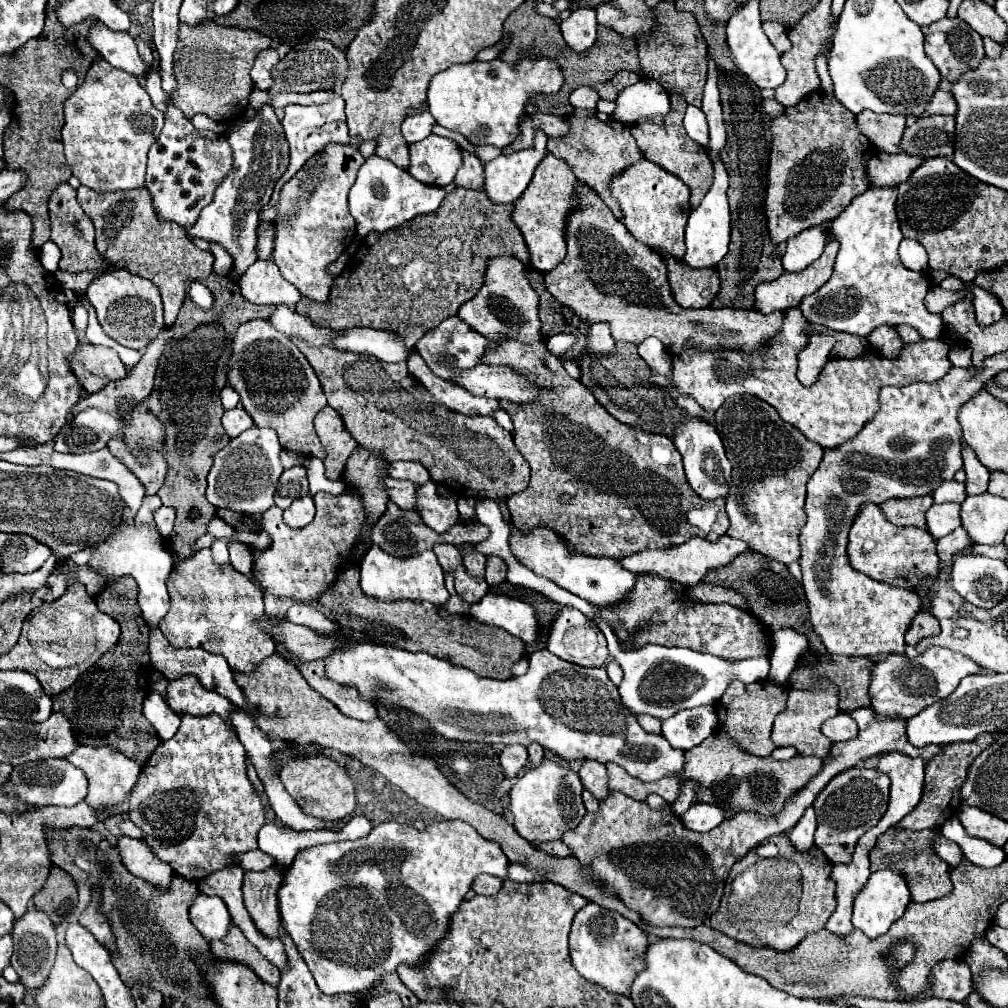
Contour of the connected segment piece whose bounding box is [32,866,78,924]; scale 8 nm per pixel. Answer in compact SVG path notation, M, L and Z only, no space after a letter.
M52 866L46 884L32 898L32 902L36 908L44 910L54 924L58 924L66 920L64 910L70 910L78 902L76 882L70 878L70 874L66 874L66 870Z

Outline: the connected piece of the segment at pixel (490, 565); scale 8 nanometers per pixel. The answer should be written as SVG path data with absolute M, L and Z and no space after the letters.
M488 556L485 578L489 586L497 585L506 580L507 566L499 557Z

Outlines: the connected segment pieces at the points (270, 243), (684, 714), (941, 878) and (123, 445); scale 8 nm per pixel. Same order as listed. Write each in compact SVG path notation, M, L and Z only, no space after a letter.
M262 222L258 226L258 244L256 244L256 254L260 260L268 260L274 248L274 224L272 222Z
M702 706L692 710L682 710L674 718L662 722L662 736L680 750L690 750L708 736L714 734L718 718L714 706Z
M890 828L884 832L870 854L870 870L878 868L898 868L910 884L910 896L914 902L928 902L934 898L942 898L952 890L950 882L950 866L938 860L938 854L930 848L930 840L934 838L936 830L922 830L922 832L896 832Z
M134 406L134 408L126 410L124 412L124 420L128 422L126 434L122 438L110 440L108 448L142 482L142 486L146 488L148 496L156 494L160 490L162 482L164 482L164 476L166 476L166 460L164 460L164 454L162 454L164 428L162 428L162 424L158 424L158 418L154 414L150 414L142 406Z

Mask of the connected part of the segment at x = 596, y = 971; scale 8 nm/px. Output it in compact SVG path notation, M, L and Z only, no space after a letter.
M588 902L576 912L568 942L572 964L588 982L594 982L614 994L630 994L630 984L642 968L642 952L648 944L648 936L632 920L606 910L596 902Z

